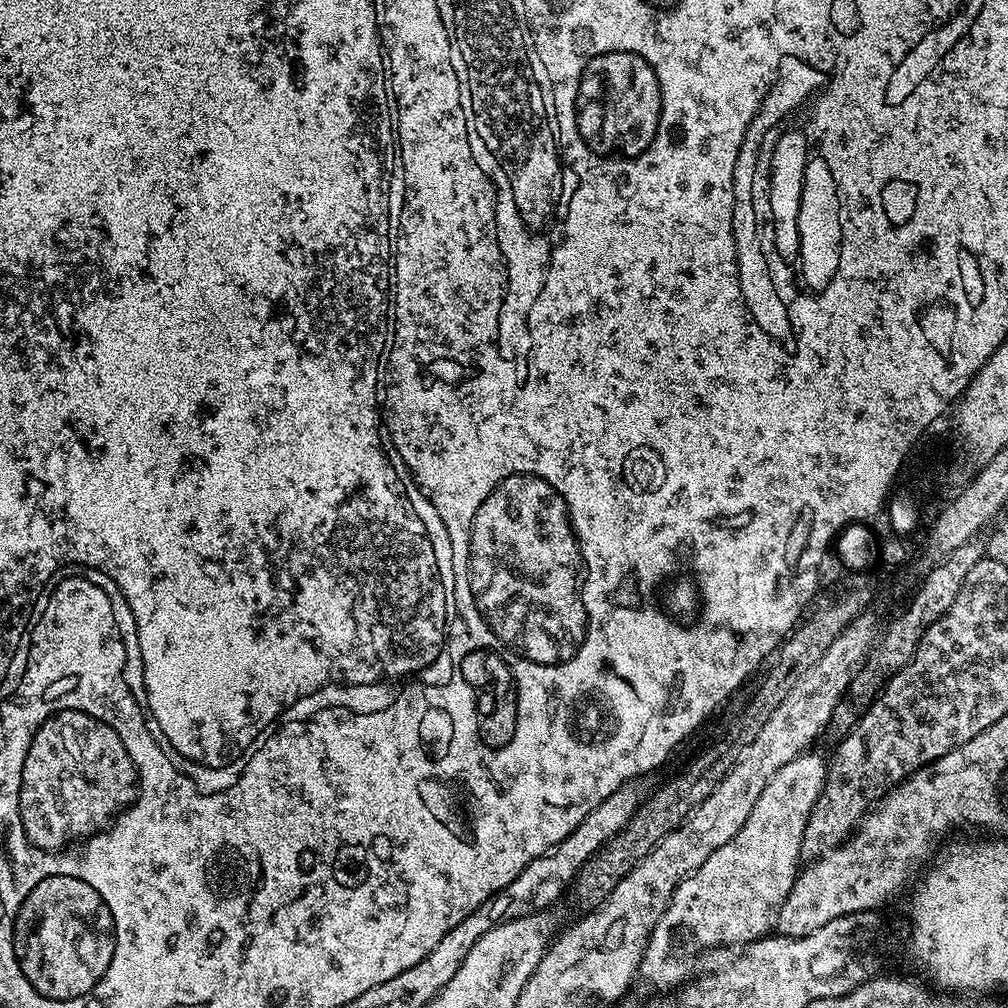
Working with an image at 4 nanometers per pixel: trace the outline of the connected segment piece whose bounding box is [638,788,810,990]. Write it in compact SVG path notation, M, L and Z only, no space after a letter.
M764 788L762 794L758 794L758 802L754 802L754 810L750 810L750 818L746 818L742 830L738 830L738 834L734 834L734 838L730 838L726 846L718 846L718 850L714 850L714 854L710 854L710 858L706 858L706 862L702 862L698 870L691 872L677 886L672 900L658 918L648 945L644 948L638 973L641 981L644 979L652 988L679 989L689 983L688 959L695 952L704 952L707 948L724 948L727 944L747 946L773 931L776 909L786 898L798 875L796 860L801 859L800 847L806 822L810 818L810 800L804 800L804 804L788 800L796 796L798 794L786 794L784 790L776 794L776 790L768 792Z

